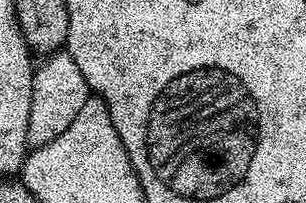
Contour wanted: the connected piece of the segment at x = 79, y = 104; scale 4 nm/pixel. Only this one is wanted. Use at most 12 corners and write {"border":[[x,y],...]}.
{"border":[[67,49],[33,72],[30,146],[65,133],[90,97]]}

